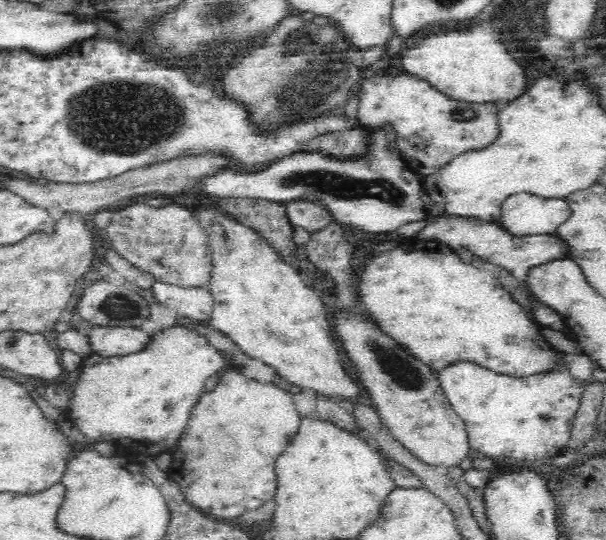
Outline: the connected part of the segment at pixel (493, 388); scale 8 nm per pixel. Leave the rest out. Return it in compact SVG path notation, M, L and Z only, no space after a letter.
M460 362L458 366L442 370L438 382L451 410L465 423L471 451L474 455L496 460L495 463L500 467L534 462L540 458L552 458L563 452L571 440L571 431L585 384L570 375L564 362L562 366L558 366L556 372L534 374L526 378L510 378L494 374L482 366L474 366L472 362Z

